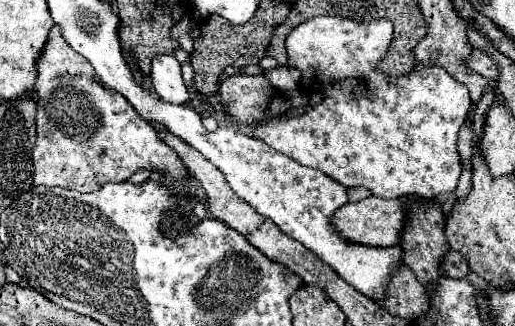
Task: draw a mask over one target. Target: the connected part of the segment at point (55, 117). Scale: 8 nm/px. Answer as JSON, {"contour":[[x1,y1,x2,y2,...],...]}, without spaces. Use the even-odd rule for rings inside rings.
{"contour":[[53,25,49,31,49,39,45,49,37,61,37,143,33,147,33,183,35,185,59,185,79,193,89,193,101,189,109,181,127,181,133,173,141,169,153,169,159,175,167,177,171,183,185,183,189,173,181,159,175,155,171,147,167,147,155,133,155,129,137,117,137,111,125,97,97,81,97,73,93,73,93,65,85,61,79,53,71,49,67,41,61,37,61,29]]}

